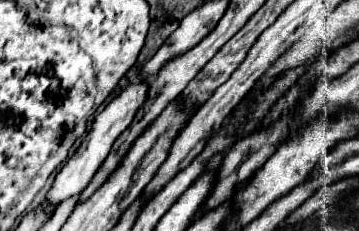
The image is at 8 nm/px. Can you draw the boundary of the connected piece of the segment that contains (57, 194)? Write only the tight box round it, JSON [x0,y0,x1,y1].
[46,82,148,208]

